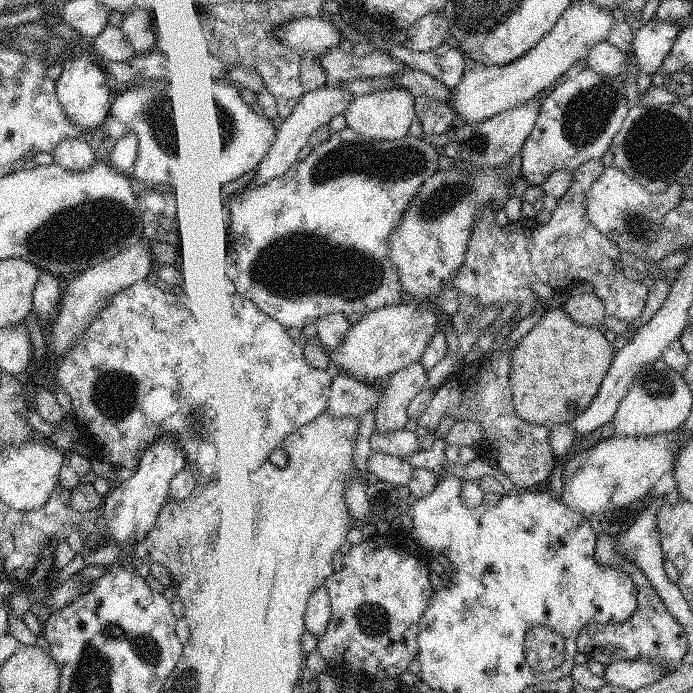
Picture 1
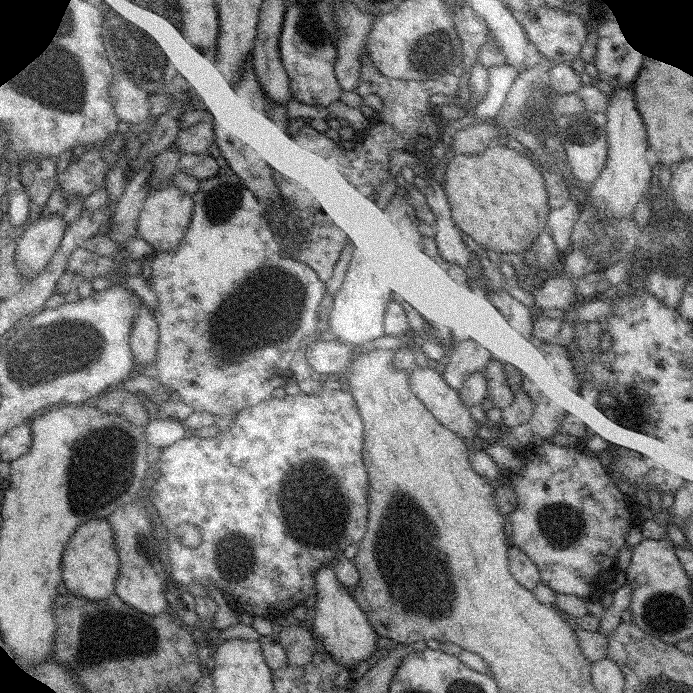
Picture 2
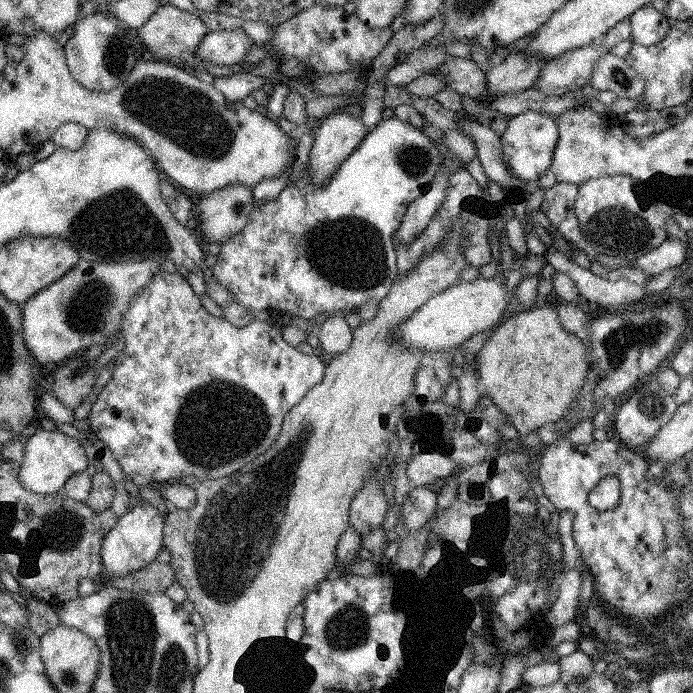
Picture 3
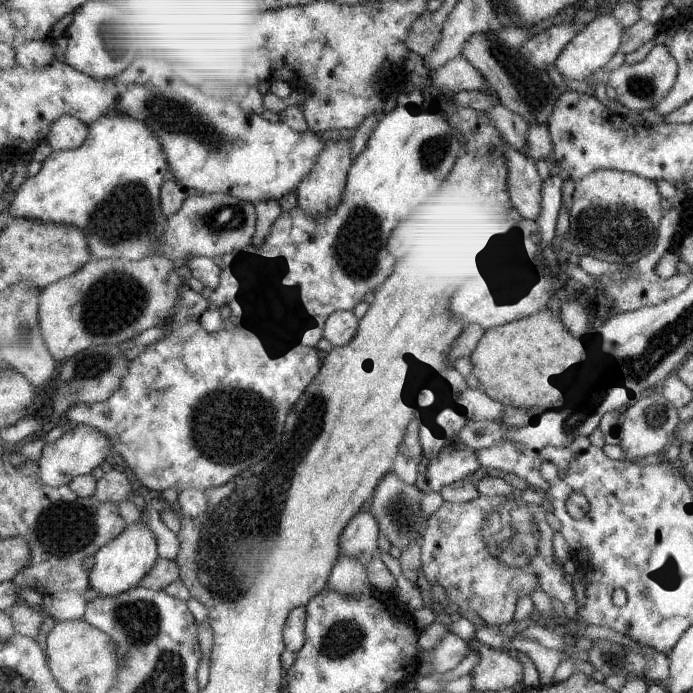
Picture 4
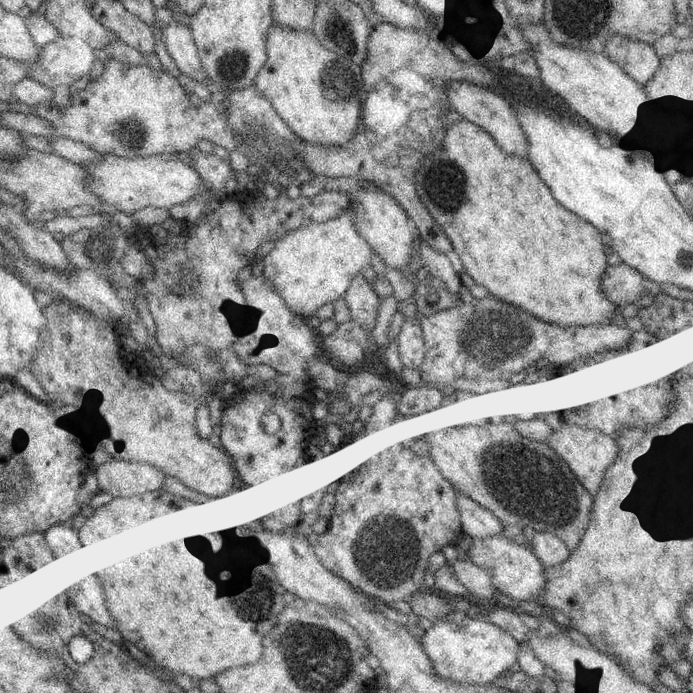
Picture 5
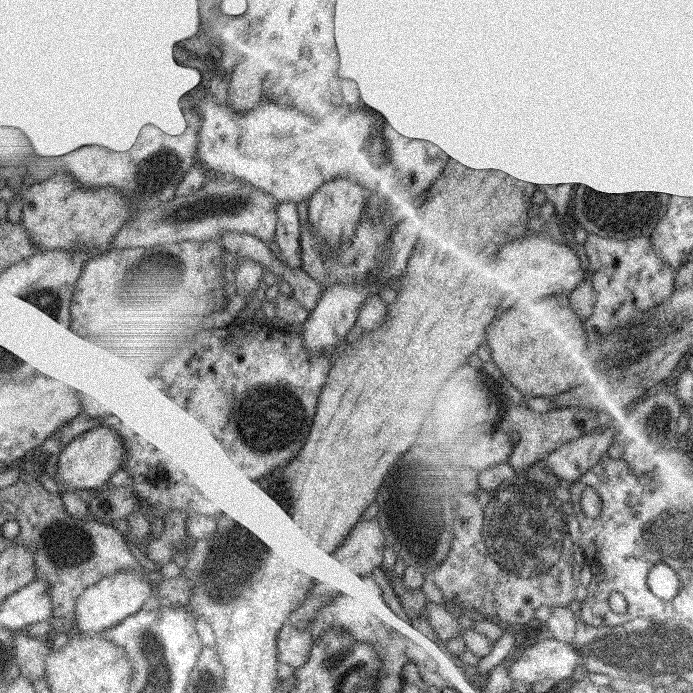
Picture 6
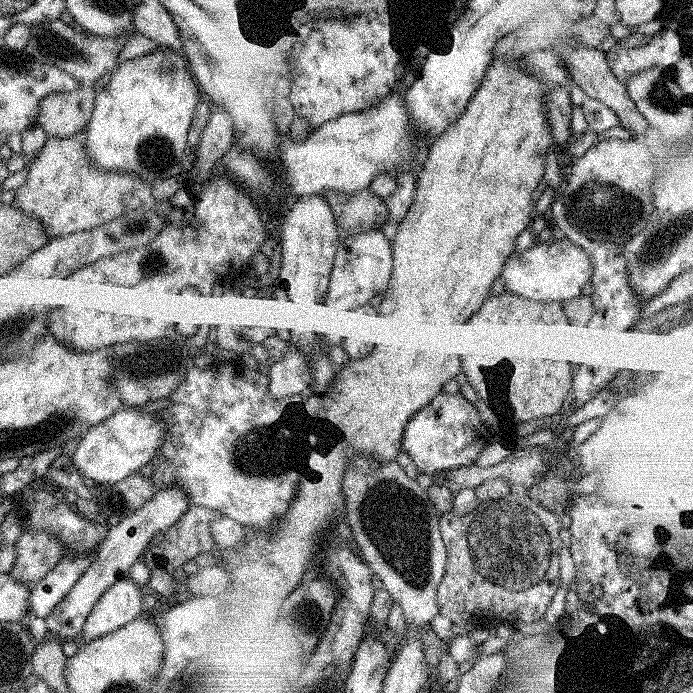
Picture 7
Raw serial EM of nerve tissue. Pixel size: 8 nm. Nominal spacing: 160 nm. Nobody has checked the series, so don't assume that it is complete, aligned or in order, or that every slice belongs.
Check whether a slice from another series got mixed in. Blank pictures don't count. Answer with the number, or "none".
5

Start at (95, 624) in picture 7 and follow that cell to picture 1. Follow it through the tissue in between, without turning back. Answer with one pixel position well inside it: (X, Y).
(131, 507)

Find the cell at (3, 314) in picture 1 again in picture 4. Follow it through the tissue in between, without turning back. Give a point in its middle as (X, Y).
(43, 253)

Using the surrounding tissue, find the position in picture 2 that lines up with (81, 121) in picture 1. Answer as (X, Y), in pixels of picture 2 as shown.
(2, 415)

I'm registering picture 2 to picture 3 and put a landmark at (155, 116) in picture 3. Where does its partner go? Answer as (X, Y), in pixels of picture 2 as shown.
(35, 370)

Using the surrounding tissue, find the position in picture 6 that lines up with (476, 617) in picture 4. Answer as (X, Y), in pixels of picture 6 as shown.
(483, 619)

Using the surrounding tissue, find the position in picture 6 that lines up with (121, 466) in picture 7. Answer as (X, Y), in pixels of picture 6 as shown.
(114, 467)

